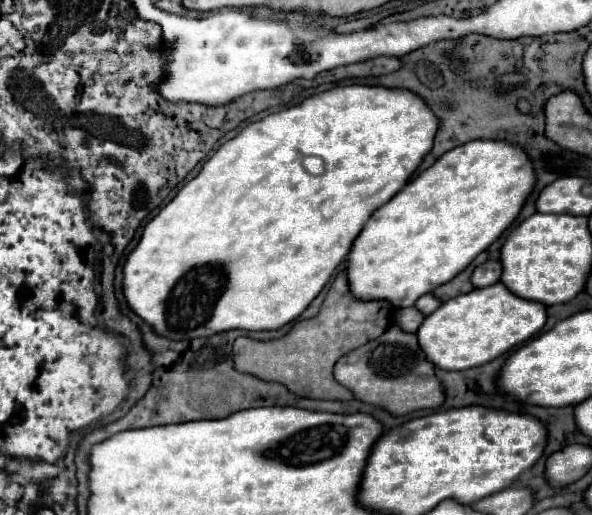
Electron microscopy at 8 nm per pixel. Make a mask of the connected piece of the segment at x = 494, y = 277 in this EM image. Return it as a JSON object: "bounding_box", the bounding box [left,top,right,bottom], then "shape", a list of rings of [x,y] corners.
{"bounding_box":[471,261,501,287],"shape":[[[489,261],[489,263],[483,263],[479,265],[473,275],[471,275],[471,283],[475,287],[489,287],[493,283],[499,281],[499,275],[501,275],[501,265],[497,261]]]}

